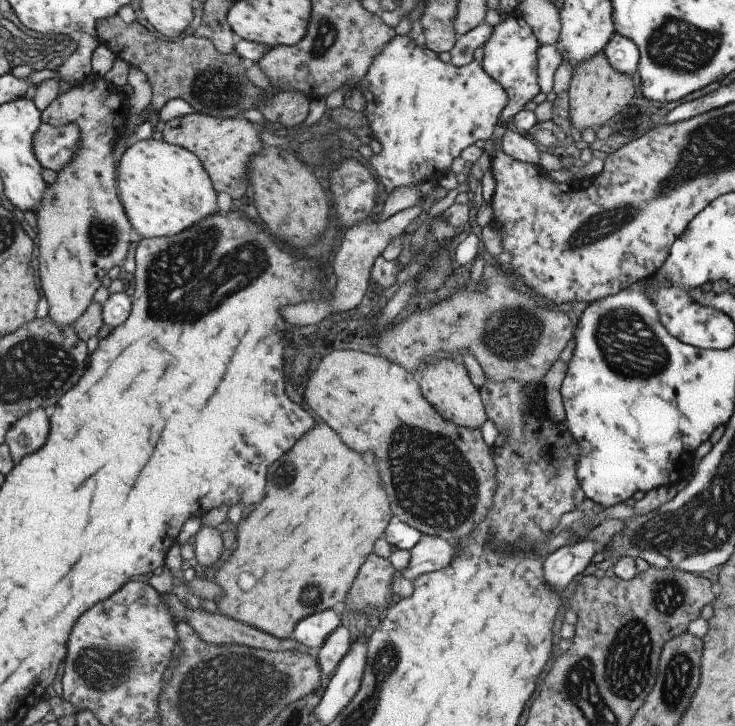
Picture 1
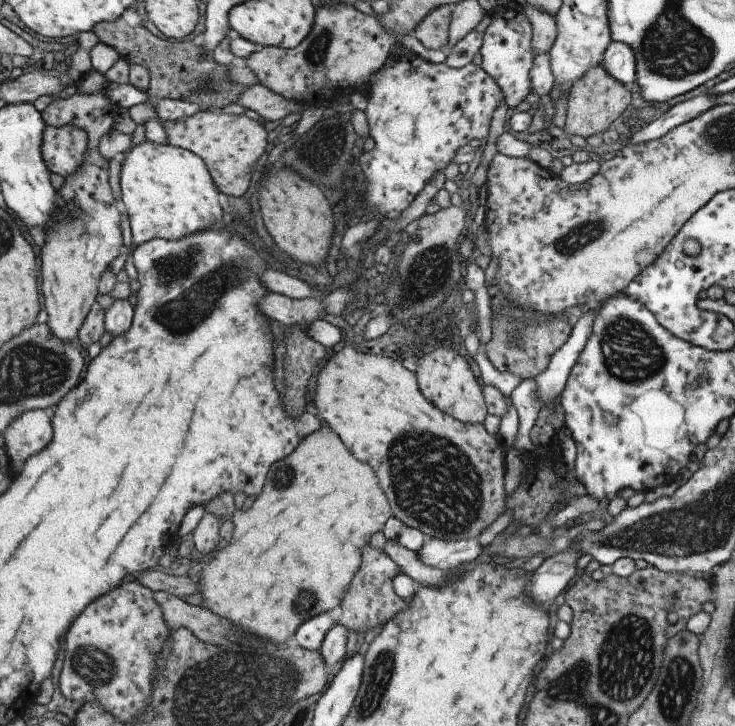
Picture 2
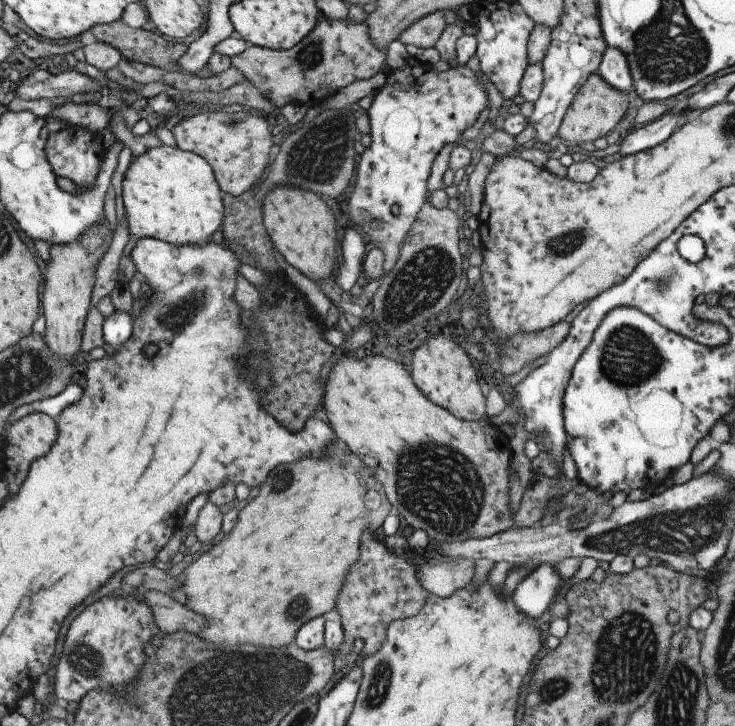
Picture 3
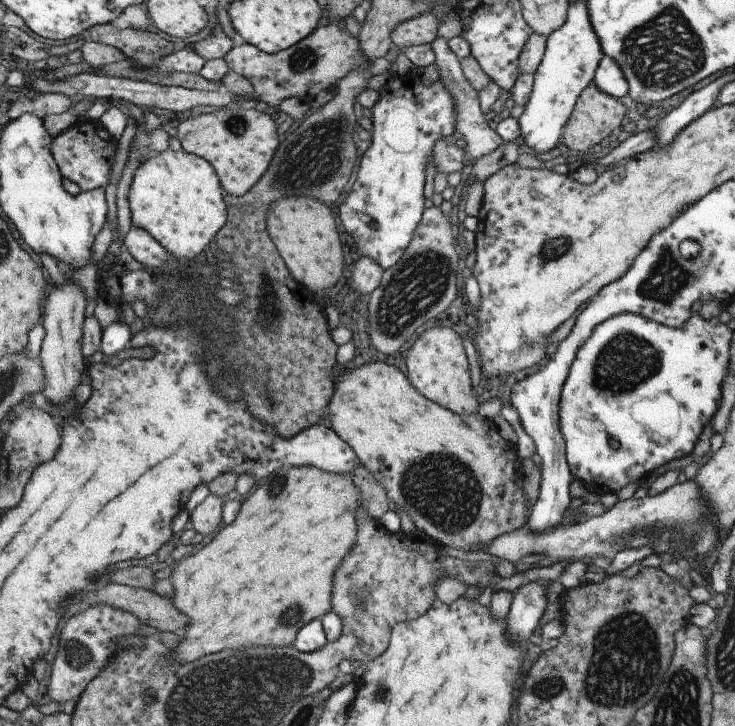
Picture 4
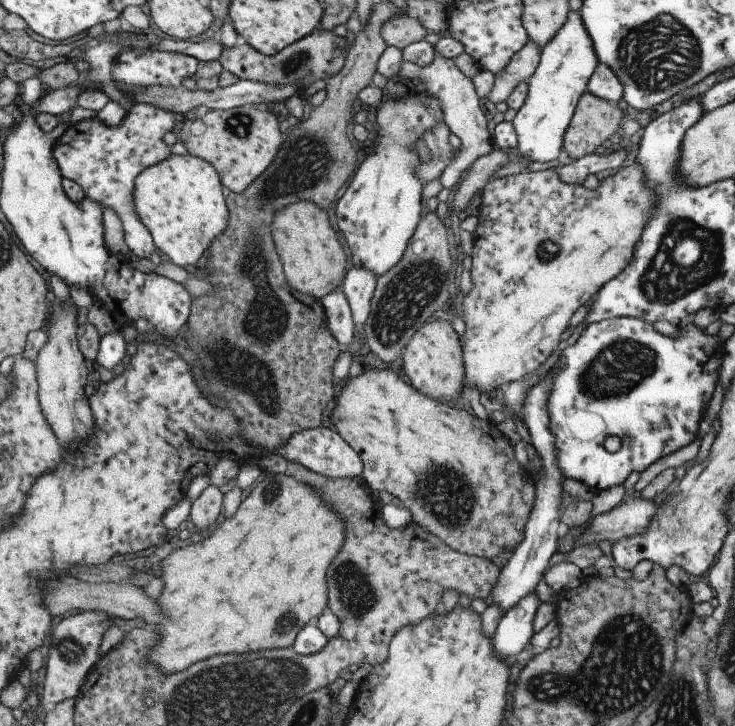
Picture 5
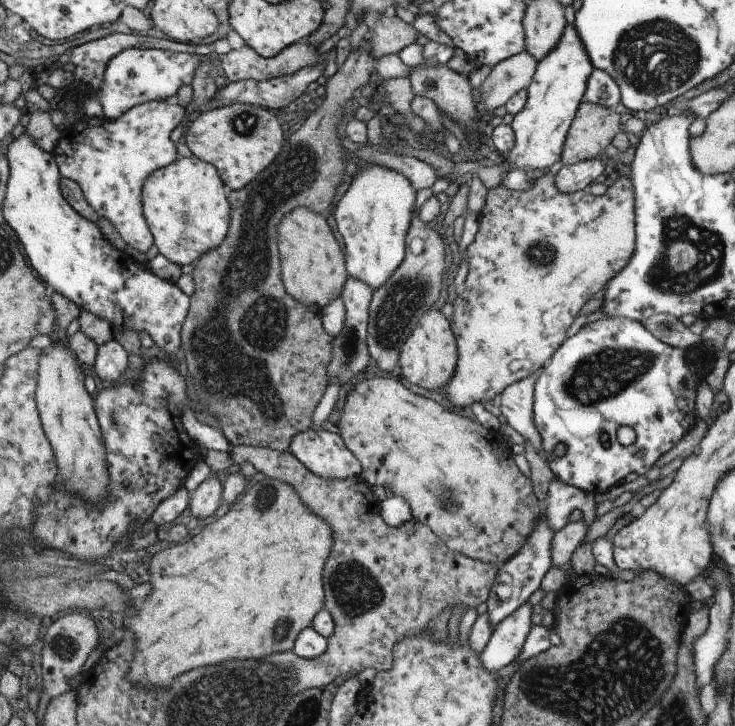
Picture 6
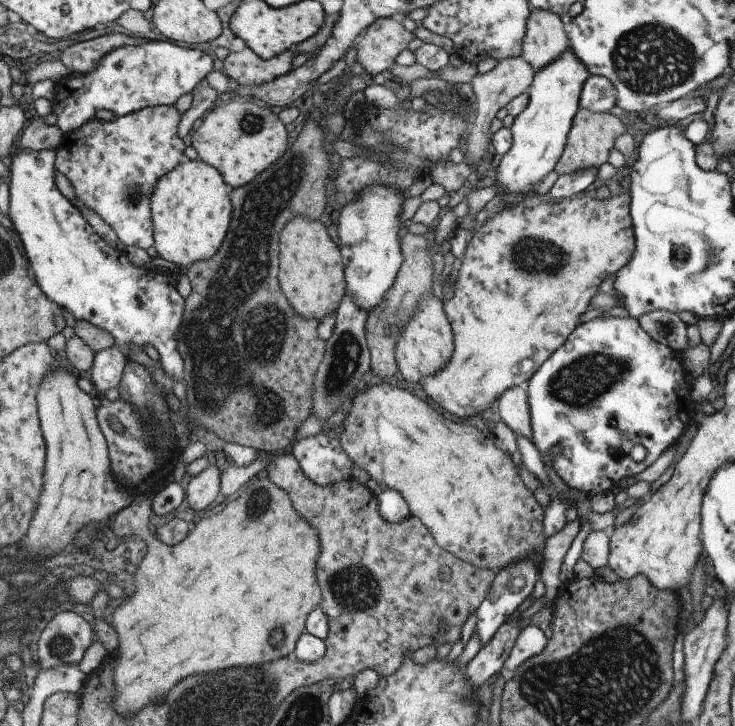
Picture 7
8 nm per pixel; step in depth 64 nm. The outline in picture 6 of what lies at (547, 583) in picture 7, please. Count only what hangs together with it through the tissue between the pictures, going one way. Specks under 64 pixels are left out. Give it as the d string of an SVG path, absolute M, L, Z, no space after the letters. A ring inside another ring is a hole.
M569 522L561 530L555 531L551 538L551 550L549 550L549 568L551 566L563 566L570 560L575 548L587 535L585 522Z

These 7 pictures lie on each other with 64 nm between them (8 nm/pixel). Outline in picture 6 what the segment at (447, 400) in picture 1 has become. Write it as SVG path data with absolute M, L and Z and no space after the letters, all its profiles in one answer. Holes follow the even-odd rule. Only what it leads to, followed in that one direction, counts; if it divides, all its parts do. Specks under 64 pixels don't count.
M439 305L427 308L427 312L421 314L417 326L413 326L413 330L405 337L405 342L399 348L399 356L397 356L399 372L411 384L425 388L425 390L437 391L451 380L455 360L457 360L457 352L453 330L441 313Z

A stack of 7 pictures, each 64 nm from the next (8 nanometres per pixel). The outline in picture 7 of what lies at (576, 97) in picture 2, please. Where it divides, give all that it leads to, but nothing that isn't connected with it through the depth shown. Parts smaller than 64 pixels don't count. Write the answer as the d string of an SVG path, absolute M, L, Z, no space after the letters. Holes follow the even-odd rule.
M578 109L573 117L571 128L566 134L565 146L555 163L558 176L577 169L599 167L606 161L607 153L614 146L615 139L627 132L628 128L618 117L607 112L596 113L587 109Z

